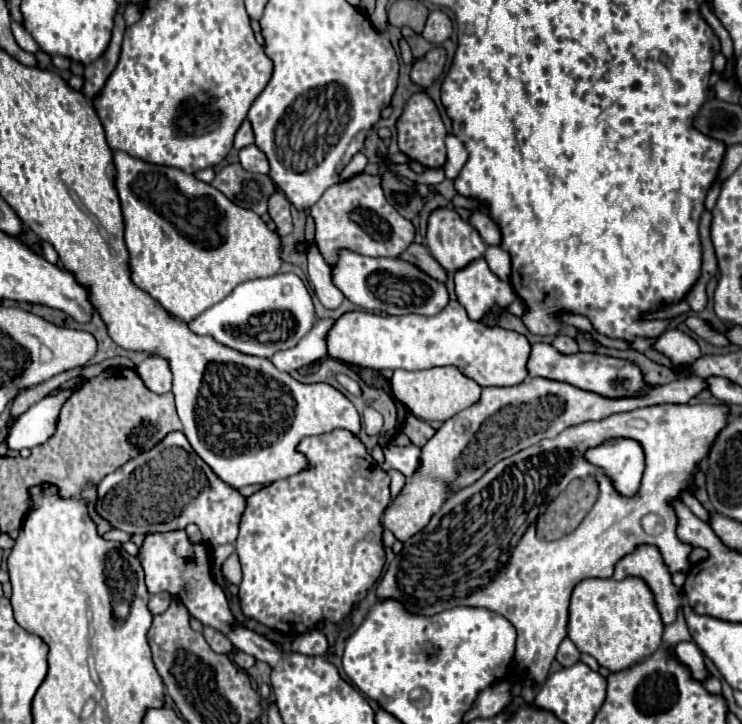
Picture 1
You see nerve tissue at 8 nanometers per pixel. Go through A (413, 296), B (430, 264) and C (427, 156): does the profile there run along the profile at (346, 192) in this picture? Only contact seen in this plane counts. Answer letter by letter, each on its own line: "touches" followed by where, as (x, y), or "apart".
A: touches (361, 255)
B: touches (405, 248)
C: apart

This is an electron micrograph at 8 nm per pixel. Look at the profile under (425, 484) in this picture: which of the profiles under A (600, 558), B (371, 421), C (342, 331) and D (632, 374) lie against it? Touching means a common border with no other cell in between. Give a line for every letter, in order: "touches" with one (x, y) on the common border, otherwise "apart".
A: touches (595, 420)
B: apart
C: touches (505, 386)
D: touches (588, 391)

